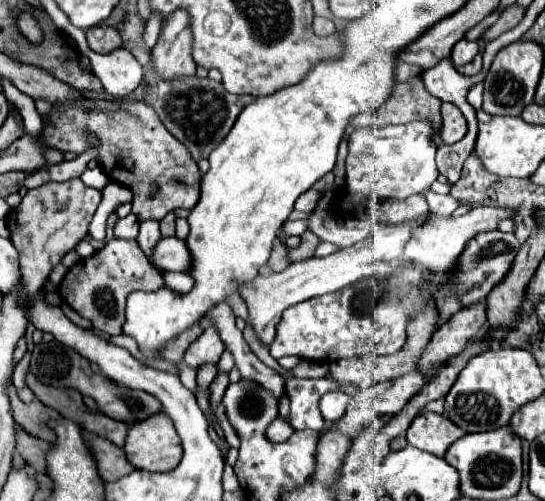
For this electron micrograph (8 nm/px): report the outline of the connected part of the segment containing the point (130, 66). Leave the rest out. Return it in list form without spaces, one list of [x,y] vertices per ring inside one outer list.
[[[84,36],[74,38],[74,42],[80,52],[90,60],[92,72],[100,78],[104,90],[110,96],[126,98],[128,94],[132,94],[134,88],[140,86],[144,74],[142,66],[126,48],[118,48],[110,54],[96,54],[88,48]]]

